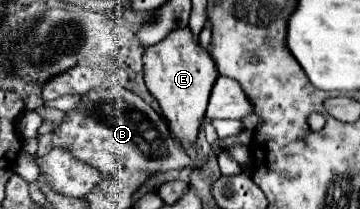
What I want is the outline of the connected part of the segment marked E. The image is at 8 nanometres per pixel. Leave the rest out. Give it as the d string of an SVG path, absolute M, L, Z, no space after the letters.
M185 27L169 33L161 43L147 47L143 63L145 63L147 89L159 101L171 137L181 145L181 149L191 147L197 141L197 135L201 131L207 101L213 83L219 75L215 71L215 61L197 43L197 37L193 37L189 27Z

